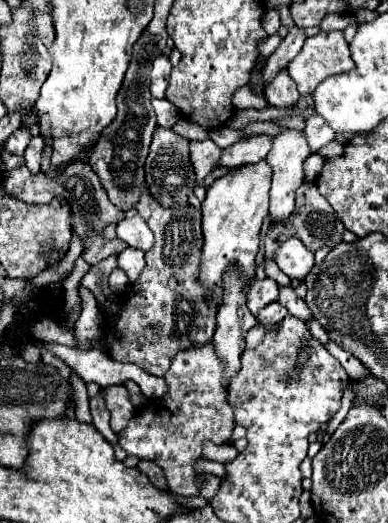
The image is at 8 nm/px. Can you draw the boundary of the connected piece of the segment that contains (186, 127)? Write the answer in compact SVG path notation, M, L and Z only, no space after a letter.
M181 117L172 130L189 140L202 141L208 138L207 130L188 122L185 117Z

